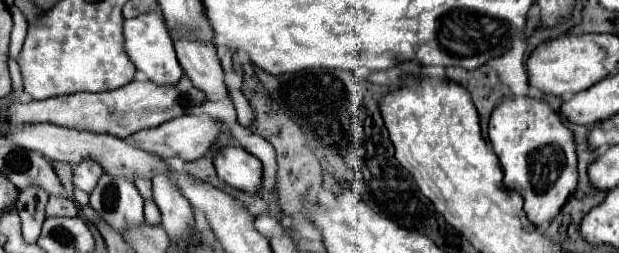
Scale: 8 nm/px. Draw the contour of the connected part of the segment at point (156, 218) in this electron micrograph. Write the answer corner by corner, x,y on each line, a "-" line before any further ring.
148,201
146,207
144,207
144,213
146,213
146,223
148,225
160,225
160,211
158,211
156,203

